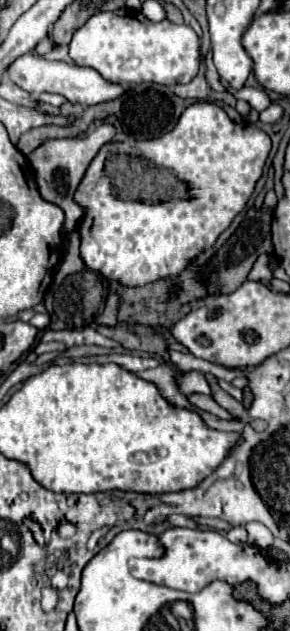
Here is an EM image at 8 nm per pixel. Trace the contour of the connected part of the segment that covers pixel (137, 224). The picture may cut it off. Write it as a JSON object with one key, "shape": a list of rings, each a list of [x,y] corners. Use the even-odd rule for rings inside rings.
{"shape":[[[208,101],[186,107],[172,131],[156,139],[141,139],[140,148],[126,145],[125,141],[107,143],[90,163],[74,193],[76,205],[84,211],[78,223],[78,235],[82,241],[80,255],[86,267],[126,287],[142,287],[166,279],[172,291],[178,293],[176,277],[190,261],[212,247],[220,233],[224,233],[232,219],[244,209],[262,177],[270,149],[272,141],[262,129],[252,123],[234,123],[216,103]],[[110,153],[138,153],[156,167],[176,171],[180,179],[190,185],[188,195],[200,199],[174,205],[164,203],[164,207],[116,199],[104,175],[104,161]]]}

